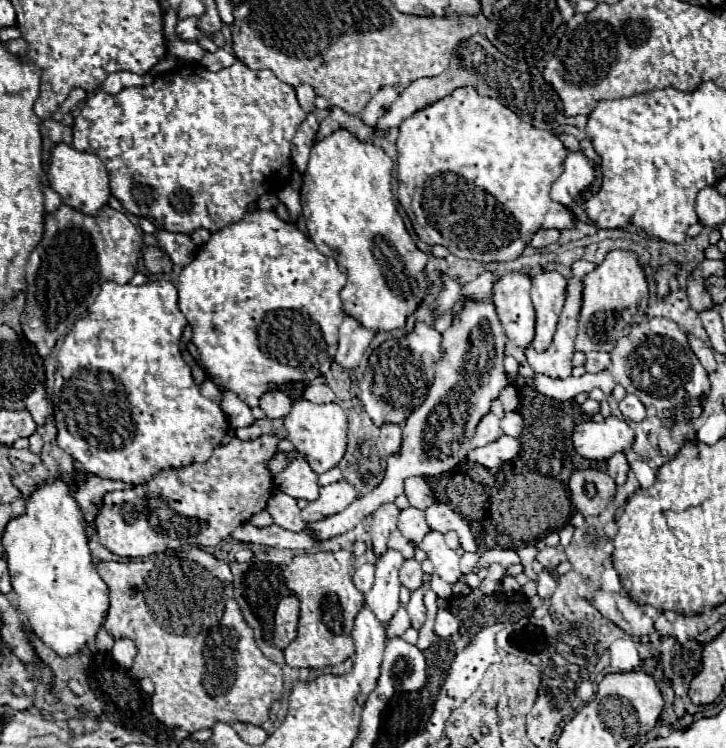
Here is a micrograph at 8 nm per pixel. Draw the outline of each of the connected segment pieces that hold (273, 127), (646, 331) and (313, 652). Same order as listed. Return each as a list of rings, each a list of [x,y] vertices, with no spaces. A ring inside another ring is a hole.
[[[190,62],[190,64],[184,64],[184,66],[180,66],[180,68],[172,70],[172,72],[156,78],[148,86],[122,88],[122,92],[116,94],[116,96],[106,94],[102,90],[96,92],[92,98],[86,100],[86,104],[82,106],[80,114],[74,120],[74,144],[72,146],[76,150],[80,150],[80,152],[92,152],[92,154],[96,154],[104,162],[104,166],[108,170],[108,176],[110,176],[112,196],[116,196],[116,200],[122,204],[122,208],[128,214],[134,214],[138,218],[148,218],[158,228],[164,228],[168,232],[192,234],[198,228],[206,228],[208,232],[214,234],[220,228],[238,222],[246,214],[246,208],[250,204],[254,204],[262,194],[266,194],[268,190],[274,192],[276,186],[280,190],[280,188],[284,188],[290,182],[290,174],[292,174],[290,146],[292,146],[292,138],[294,138],[298,126],[304,120],[306,120],[306,112],[300,108],[294,88],[284,84],[282,80],[278,80],[274,72],[270,72],[270,70],[250,70],[242,62],[234,62],[228,68],[222,68],[218,72],[210,72],[204,66]]]
[[[652,318],[644,324],[634,324],[630,334],[616,342],[610,358],[614,382],[622,384],[626,392],[636,394],[644,406],[654,406],[666,424],[672,424],[672,418],[664,412],[684,398],[704,396],[704,392],[710,388],[708,374],[696,360],[696,354],[690,350],[686,332],[682,332],[672,320]]]
[[[348,550],[338,552],[316,552],[316,554],[300,554],[294,556],[292,562],[284,568],[284,580],[286,586],[298,596],[300,600],[300,624],[298,624],[298,636],[290,646],[284,650],[286,664],[290,668],[316,668],[322,670],[326,666],[342,664],[354,654],[354,642],[352,642],[352,626],[358,610],[362,608],[364,594],[354,586],[352,582],[354,574],[354,556]]]

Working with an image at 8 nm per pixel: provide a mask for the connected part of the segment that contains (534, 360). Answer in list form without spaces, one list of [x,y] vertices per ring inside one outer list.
[[[570,276],[566,286],[566,302],[558,320],[558,330],[552,346],[546,352],[526,352],[526,360],[536,374],[546,374],[550,378],[568,378],[572,374],[572,354],[574,340],[578,332],[580,300],[584,284],[580,278]]]

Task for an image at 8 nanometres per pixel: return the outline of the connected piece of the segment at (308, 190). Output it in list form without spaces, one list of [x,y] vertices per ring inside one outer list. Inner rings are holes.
[[[340,128],[330,136],[314,142],[300,188],[300,204],[310,238],[322,254],[332,256],[348,272],[348,282],[340,290],[344,312],[372,330],[402,328],[406,316],[418,308],[426,294],[426,278],[422,270],[428,256],[414,246],[410,234],[404,228],[404,220],[396,212],[390,184],[392,166],[394,162],[380,146],[362,142],[352,132]]]

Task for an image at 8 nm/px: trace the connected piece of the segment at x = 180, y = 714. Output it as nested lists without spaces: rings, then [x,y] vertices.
[[[188,548],[188,550],[168,550],[162,554],[154,554],[146,560],[140,562],[98,562],[96,564],[98,574],[102,576],[102,580],[108,584],[110,588],[110,608],[108,608],[108,616],[104,622],[104,628],[118,640],[118,638],[132,638],[138,646],[138,654],[134,658],[134,666],[130,668],[130,672],[138,678],[142,674],[150,676],[150,680],[154,682],[154,696],[152,696],[152,712],[154,716],[164,722],[166,726],[178,726],[184,728],[186,732],[196,732],[202,728],[212,728],[216,722],[226,722],[226,724],[234,724],[234,722],[250,722],[250,724],[264,724],[268,720],[270,714],[270,706],[280,700],[284,696],[284,676],[282,676],[282,668],[278,664],[274,664],[270,658],[266,658],[262,654],[262,650],[256,646],[254,642],[254,632],[252,628],[248,628],[248,622],[244,620],[244,616],[240,616],[240,608],[234,600],[234,592],[232,592],[232,572],[228,568],[228,564],[216,560],[212,554],[204,552],[202,548]]]

